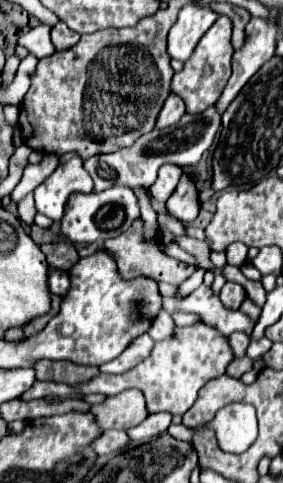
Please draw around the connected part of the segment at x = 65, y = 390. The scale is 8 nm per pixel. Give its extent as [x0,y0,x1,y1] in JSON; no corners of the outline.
[22,322,234,414]

